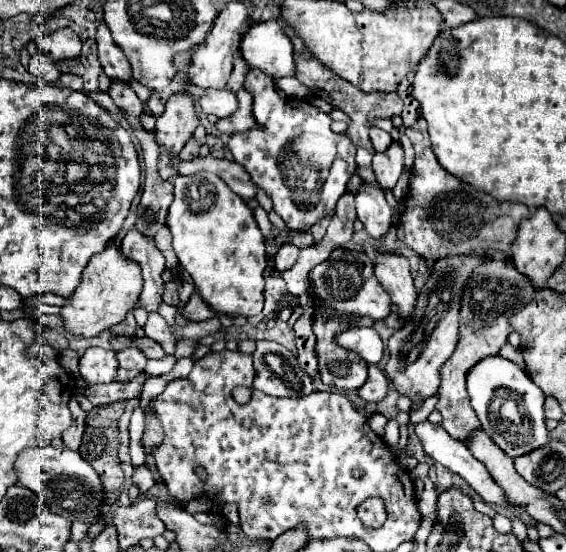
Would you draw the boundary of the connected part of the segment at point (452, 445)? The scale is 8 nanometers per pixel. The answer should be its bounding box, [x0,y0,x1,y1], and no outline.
[415,421,535,525]

